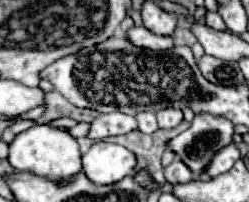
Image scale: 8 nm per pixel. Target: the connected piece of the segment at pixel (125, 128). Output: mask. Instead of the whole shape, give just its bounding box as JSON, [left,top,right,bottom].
[88,112,136,140]

